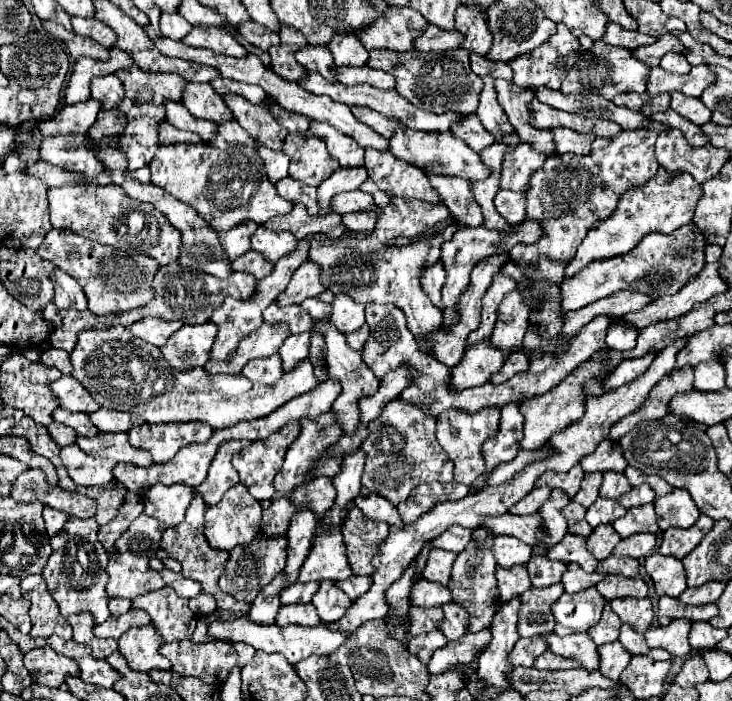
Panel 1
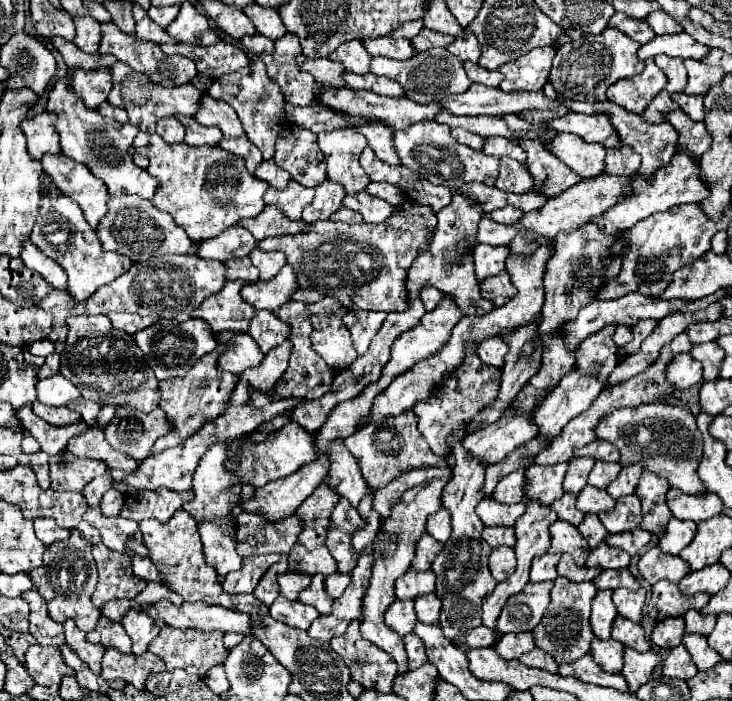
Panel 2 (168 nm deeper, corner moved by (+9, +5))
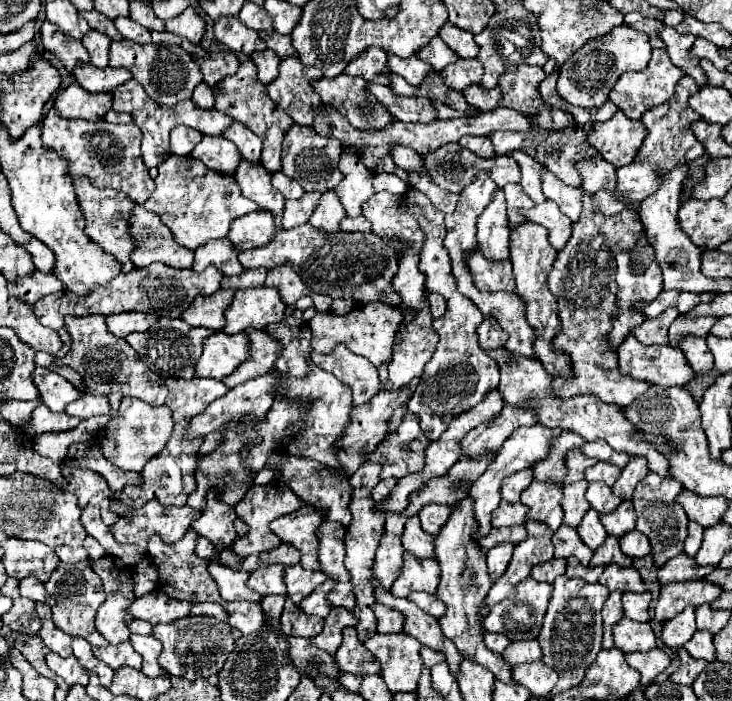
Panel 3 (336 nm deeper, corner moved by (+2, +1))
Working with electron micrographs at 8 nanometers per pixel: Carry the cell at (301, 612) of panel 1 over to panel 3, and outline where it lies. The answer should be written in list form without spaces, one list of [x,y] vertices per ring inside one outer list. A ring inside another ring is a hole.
[[[285,598],[285,610],[281,614],[281,632],[285,636],[301,636],[301,638],[313,638],[323,628],[323,620],[319,616],[307,616],[303,610],[291,602],[291,598]]]

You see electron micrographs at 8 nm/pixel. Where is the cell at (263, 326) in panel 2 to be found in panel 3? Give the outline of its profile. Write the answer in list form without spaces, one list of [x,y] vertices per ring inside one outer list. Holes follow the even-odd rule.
[[[245,330],[245,334],[249,338],[249,358],[235,368],[235,374],[223,378],[223,384],[227,388],[235,388],[237,384],[267,374],[281,352],[279,342],[275,342],[263,330]]]

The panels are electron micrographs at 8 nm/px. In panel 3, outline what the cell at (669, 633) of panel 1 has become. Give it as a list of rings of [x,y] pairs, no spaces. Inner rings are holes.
[[[687,608],[683,610],[679,616],[667,620],[663,624],[663,642],[669,648],[681,648],[687,640],[691,640],[691,636],[695,634],[695,608]]]

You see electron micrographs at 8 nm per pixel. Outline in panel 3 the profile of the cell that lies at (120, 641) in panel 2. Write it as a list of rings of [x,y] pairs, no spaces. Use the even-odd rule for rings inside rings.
[[[123,642],[123,644],[117,644],[117,646],[107,646],[107,648],[95,648],[93,654],[109,664],[113,670],[117,668],[123,668],[123,666],[131,666],[135,670],[141,670],[141,656],[133,650],[133,646],[129,642]]]

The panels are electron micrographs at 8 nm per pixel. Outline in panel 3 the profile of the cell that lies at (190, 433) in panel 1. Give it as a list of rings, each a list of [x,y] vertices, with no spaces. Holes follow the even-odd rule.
[[[123,398],[119,414],[109,420],[105,428],[99,430],[97,440],[103,450],[103,456],[111,460],[117,468],[141,472],[143,466],[163,450],[171,436],[173,424],[175,422],[171,420],[171,410],[167,406],[151,406],[137,398]]]

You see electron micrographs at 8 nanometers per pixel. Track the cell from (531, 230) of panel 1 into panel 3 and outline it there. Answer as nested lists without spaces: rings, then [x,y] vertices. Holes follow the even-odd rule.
[[[685,76],[679,82],[677,94],[675,94],[673,100],[669,100],[669,102],[653,108],[651,112],[643,114],[641,122],[647,128],[647,138],[645,138],[645,142],[641,146],[641,152],[635,156],[635,162],[631,162],[629,166],[617,168],[617,188],[615,188],[615,192],[601,190],[601,192],[597,192],[593,196],[599,212],[603,212],[603,214],[617,214],[617,212],[625,210],[625,204],[633,204],[633,202],[645,200],[647,196],[651,196],[659,188],[659,174],[661,172],[673,170],[675,166],[681,166],[681,164],[689,164],[689,162],[693,162],[693,160],[703,156],[703,144],[691,132],[691,124],[699,120],[699,114],[691,110],[689,98],[697,90],[699,88],[693,82],[693,78]],[[617,194],[621,194],[623,200],[617,200],[615,198]]]

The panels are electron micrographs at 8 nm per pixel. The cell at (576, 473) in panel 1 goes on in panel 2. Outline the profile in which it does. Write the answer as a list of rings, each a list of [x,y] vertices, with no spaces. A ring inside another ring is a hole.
[[[568,462],[556,464],[556,466],[538,466],[532,464],[526,468],[526,478],[528,478],[528,490],[526,498],[536,498],[542,504],[550,506],[556,498],[562,498],[562,482],[564,474],[568,470]]]

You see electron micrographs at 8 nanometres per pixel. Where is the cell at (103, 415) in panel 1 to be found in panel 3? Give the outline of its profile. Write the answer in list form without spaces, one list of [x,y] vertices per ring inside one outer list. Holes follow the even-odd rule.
[[[83,394],[79,400],[71,402],[71,406],[67,406],[65,412],[83,420],[83,418],[91,418],[95,414],[107,414],[109,412],[109,404],[107,404],[105,396]]]

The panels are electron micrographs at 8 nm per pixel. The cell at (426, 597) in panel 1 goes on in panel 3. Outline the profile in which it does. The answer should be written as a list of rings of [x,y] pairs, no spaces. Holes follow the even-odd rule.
[[[405,552],[403,574],[399,574],[389,592],[399,598],[407,598],[415,590],[435,594],[437,584],[439,584],[439,566],[435,558],[423,558],[423,562],[419,562],[419,558]]]

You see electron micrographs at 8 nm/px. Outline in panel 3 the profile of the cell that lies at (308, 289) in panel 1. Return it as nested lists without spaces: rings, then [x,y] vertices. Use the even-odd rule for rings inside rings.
[[[251,288],[237,290],[231,306],[225,310],[225,334],[239,334],[247,328],[263,330],[267,324],[281,322],[285,316],[285,304],[275,288]]]

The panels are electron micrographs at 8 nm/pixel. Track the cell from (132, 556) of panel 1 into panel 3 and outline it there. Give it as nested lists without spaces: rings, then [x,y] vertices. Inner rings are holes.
[[[111,556],[91,562],[91,566],[103,580],[103,588],[107,594],[105,602],[97,610],[95,626],[97,626],[99,634],[105,636],[111,644],[127,642],[131,636],[131,632],[129,632],[131,618],[125,612],[125,608],[135,600],[131,570],[113,570]]]

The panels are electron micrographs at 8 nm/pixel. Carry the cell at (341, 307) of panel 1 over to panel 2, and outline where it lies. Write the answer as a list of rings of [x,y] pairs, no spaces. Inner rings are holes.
[[[326,296],[310,304],[308,310],[310,310],[310,322],[314,326],[312,348],[332,368],[352,364],[358,354],[352,348],[348,328],[342,322],[342,318],[348,314],[348,308],[340,304],[336,298]]]

